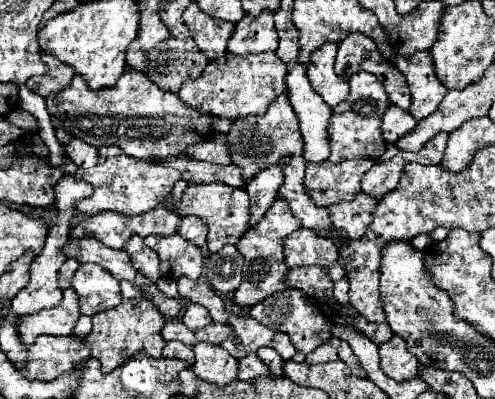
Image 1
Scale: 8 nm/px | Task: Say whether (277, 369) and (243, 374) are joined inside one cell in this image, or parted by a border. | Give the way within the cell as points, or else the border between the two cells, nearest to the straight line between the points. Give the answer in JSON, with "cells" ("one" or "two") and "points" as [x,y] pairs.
{"cells":"two","points":[[256,353],[256,355],[259,358],[261,358],[261,360],[263,360],[263,362],[267,365],[267,368],[271,370],[274,376]]}

